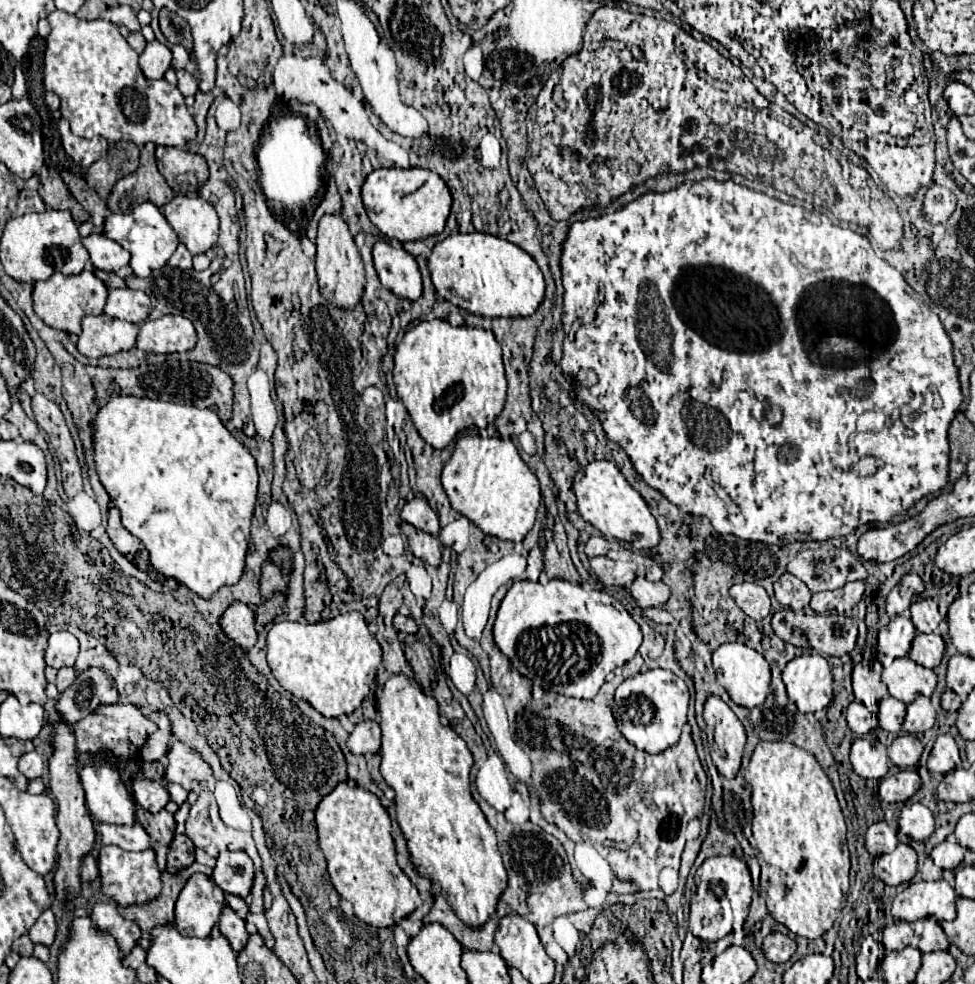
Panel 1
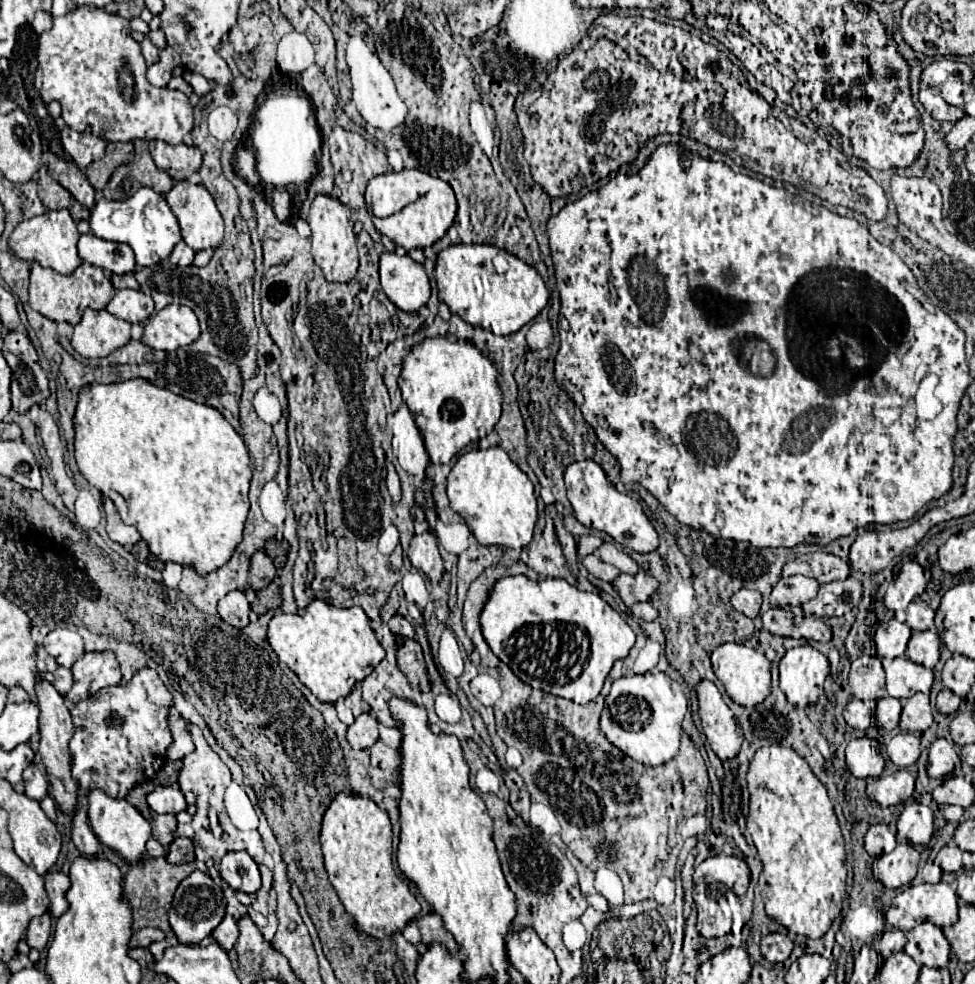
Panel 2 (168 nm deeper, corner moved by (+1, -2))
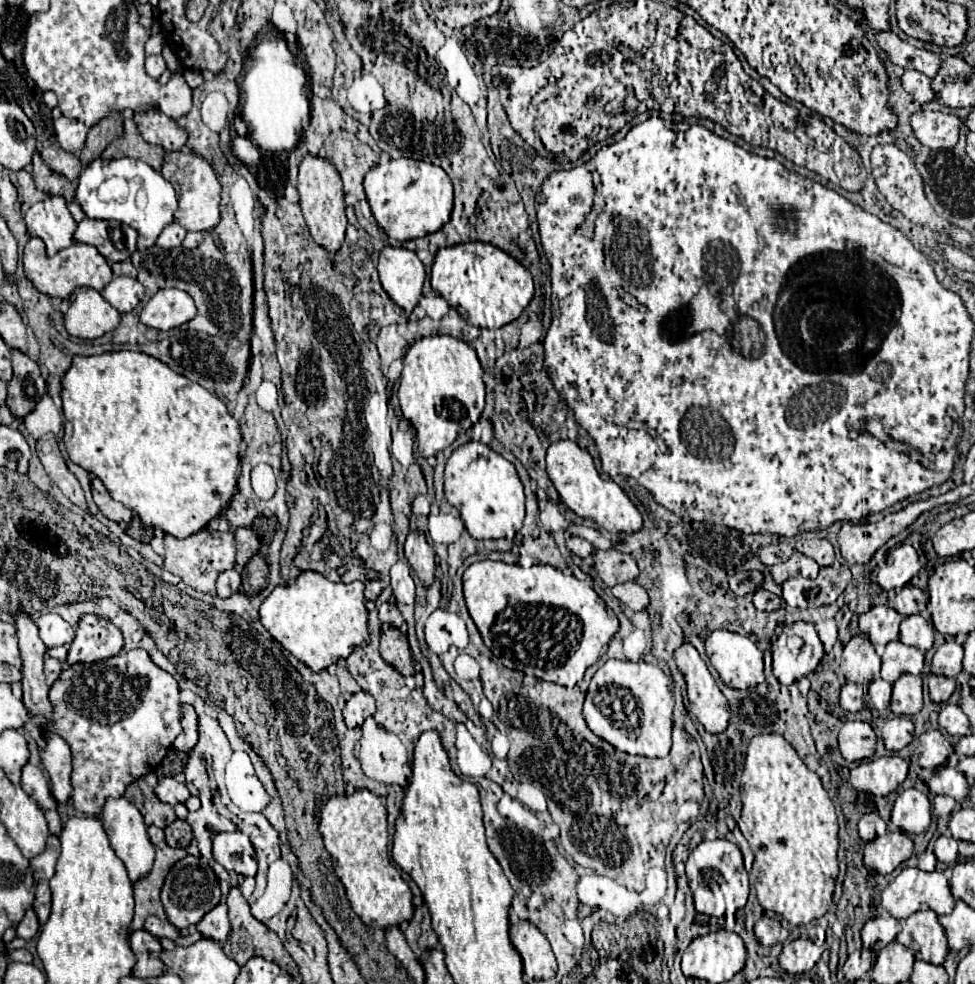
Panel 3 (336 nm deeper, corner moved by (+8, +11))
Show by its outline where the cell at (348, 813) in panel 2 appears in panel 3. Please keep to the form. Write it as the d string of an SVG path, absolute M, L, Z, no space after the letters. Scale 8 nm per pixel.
M367 789L355 791L353 795L331 797L321 809L319 831L323 835L325 849L333 857L335 873L347 889L347 899L365 925L387 929L413 917L411 889L389 861L385 797Z

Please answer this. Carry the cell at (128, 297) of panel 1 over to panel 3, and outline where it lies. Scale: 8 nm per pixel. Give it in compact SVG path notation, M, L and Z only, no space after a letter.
M115 277L103 291L101 295L119 311L119 313L129 313L139 305L139 301L145 295L145 287L131 277Z

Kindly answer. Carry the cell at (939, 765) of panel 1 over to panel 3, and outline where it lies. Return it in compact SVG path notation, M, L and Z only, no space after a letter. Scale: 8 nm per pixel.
M925 731L919 737L917 761L925 769L937 769L953 753L953 745L941 731Z

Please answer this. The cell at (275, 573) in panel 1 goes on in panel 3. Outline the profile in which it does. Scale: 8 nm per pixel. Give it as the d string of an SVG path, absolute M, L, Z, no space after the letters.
M237 527L235 541L237 541L237 565L243 567L259 551L259 539L251 529Z

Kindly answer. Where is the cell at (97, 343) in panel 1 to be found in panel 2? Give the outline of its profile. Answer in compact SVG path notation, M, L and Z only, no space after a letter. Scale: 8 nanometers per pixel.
M84 310L82 320L74 328L72 346L84 358L104 358L130 342L132 324L120 320L106 310Z

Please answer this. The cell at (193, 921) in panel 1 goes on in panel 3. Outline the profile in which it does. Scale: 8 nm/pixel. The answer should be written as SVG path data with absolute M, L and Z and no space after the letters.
M193 855L179 859L171 867L171 871L165 877L163 891L161 891L161 901L165 907L167 919L179 929L199 923L201 917L219 903L219 899L221 899L221 891L219 891L219 879L217 879L215 871L209 865L201 865L201 861Z

